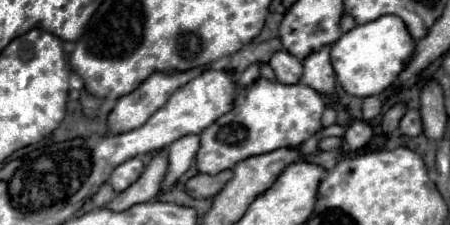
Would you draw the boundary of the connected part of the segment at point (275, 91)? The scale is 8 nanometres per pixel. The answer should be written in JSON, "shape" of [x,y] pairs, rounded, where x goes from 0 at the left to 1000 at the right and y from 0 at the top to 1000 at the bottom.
{"shape":[[[580,342],[562,378],[540,387],[522,440],[522,476],[447,591],[447,662],[433,698],[438,751],[442,769],[482,778],[496,751],[518,751],[549,698],[584,689],[620,653],[669,644],[713,573],[718,484],[722,449],[700,396],[669,369],[629,378]]]}

